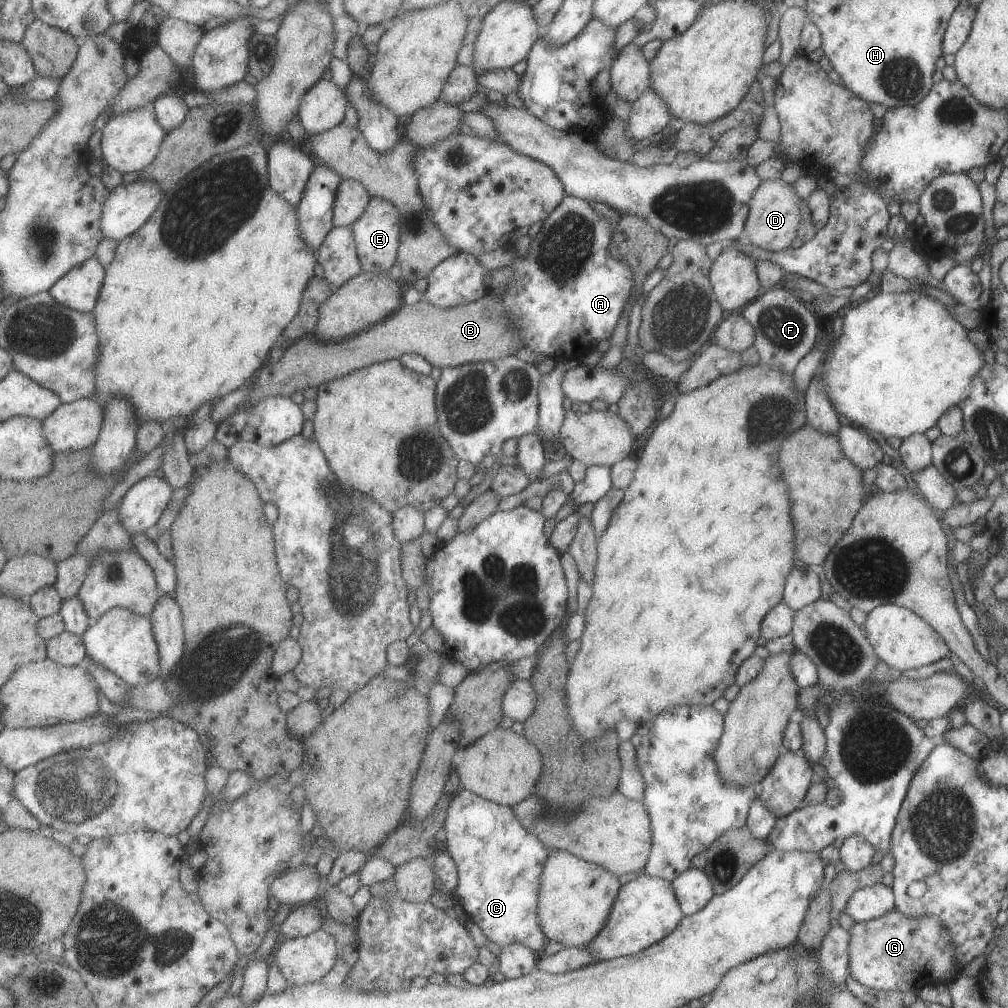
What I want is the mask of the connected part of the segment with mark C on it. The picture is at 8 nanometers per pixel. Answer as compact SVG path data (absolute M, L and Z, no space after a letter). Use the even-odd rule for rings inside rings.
M461 788L451 802L447 819L448 852L459 867L461 882L456 892L462 907L500 948L519 943L542 954L549 941L541 920L542 878L551 856L548 846L523 824L514 807L496 803L466 788Z

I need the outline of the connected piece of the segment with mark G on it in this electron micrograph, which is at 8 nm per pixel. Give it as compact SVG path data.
M895 908L881 918L855 923L850 930L849 970L850 975L863 986L874 991L909 991L935 983L951 983L962 968L955 962L950 934L935 917L906 917Z

